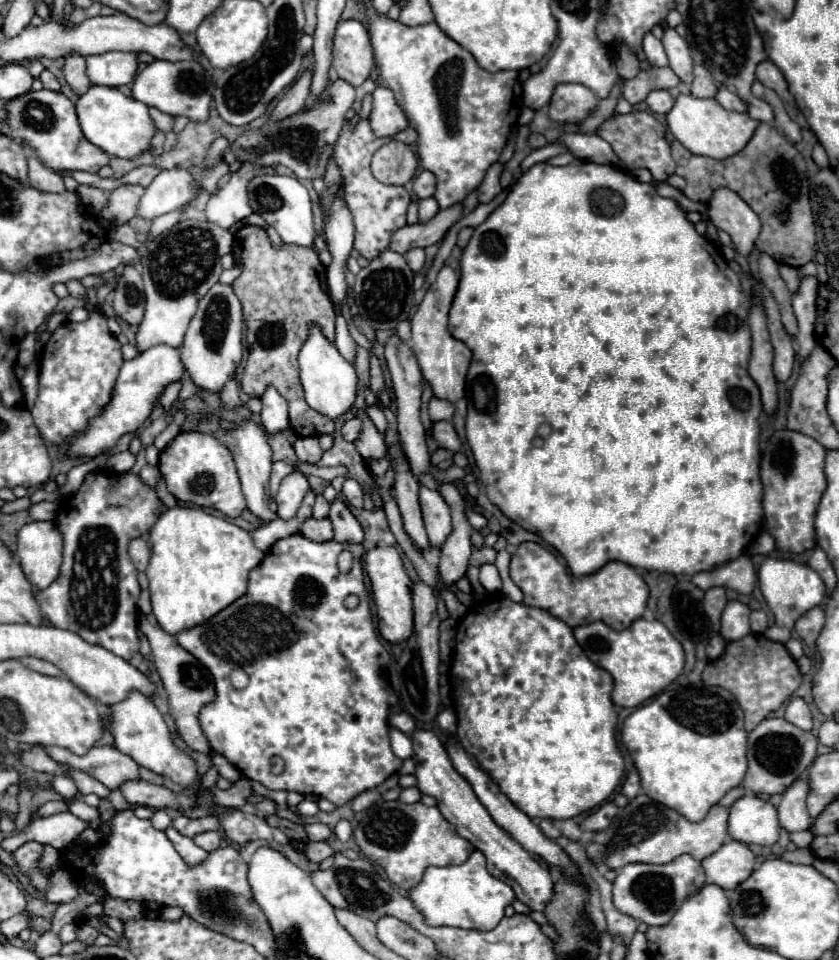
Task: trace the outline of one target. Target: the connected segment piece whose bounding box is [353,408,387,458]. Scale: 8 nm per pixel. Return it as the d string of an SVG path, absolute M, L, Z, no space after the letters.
M359 408L355 412L355 418L359 418L363 422L361 426L361 434L359 438L353 442L355 450L363 456L363 458L385 458L387 456L387 446L383 440L383 434L377 432L377 428L373 426L373 422L369 420L365 408Z

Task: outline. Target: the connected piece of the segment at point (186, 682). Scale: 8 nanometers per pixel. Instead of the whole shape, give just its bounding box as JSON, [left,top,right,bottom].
[139,614,215,754]

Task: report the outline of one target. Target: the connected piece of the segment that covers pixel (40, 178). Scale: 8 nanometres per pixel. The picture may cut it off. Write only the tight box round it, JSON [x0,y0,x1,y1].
[29,156,63,192]

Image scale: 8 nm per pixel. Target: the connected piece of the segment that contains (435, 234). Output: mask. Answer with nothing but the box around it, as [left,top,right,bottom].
[387,202,463,254]

